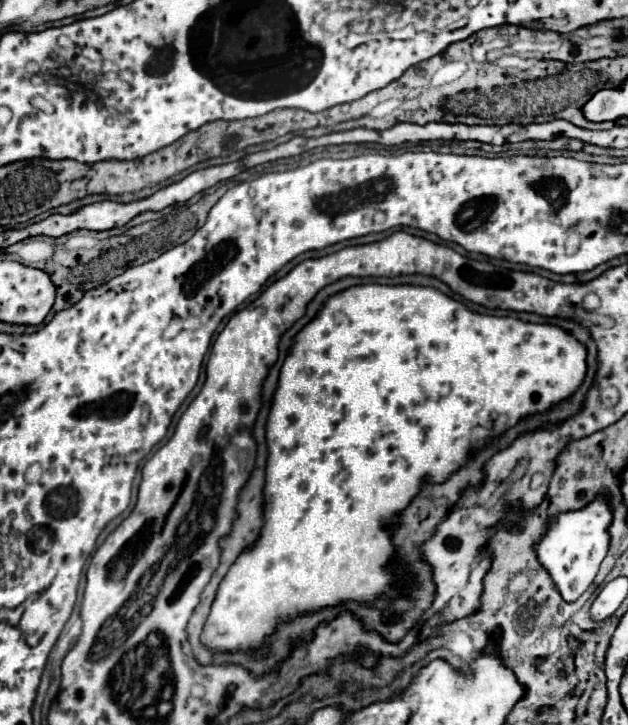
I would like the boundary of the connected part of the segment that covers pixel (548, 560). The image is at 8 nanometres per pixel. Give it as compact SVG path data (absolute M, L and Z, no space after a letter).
M590 502L578 512L568 512L558 516L558 520L548 528L546 536L538 544L538 560L550 572L554 584L558 586L566 602L574 602L596 577L600 562L608 552L608 534L606 528L612 516L602 502Z

